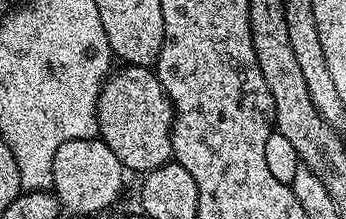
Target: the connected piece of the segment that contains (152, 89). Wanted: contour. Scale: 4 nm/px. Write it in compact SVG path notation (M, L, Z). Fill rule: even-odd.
M123 66L120 69L120 72L112 71L99 90L99 101L95 107L99 123L98 139L103 140L105 146L109 146L109 150L113 150L113 154L117 154L117 158L128 173L146 174L157 170L162 164L166 164L172 159L171 100L161 86L158 75L152 69L134 66Z

